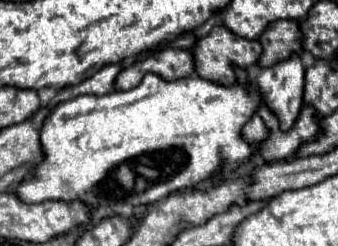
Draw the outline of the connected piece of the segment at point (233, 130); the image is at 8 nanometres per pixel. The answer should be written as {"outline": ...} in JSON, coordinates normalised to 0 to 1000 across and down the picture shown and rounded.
{"outline":[[[704,285],[704,341],[686,358],[645,350],[592,309],[491,333],[462,301],[432,301],[402,358],[373,374],[337,366],[302,390],[243,382],[213,407],[178,415],[154,447],[154,463],[130,488],[118,537],[130,659],[107,683],[95,724],[77,724],[53,748],[47,780],[83,829],[130,813],[243,813],[272,846],[325,837],[331,854],[385,878],[391,837],[450,829],[503,780],[568,764],[598,732],[609,732],[639,691],[651,691],[663,659],[740,650],[751,602],[710,561],[710,528],[751,455],[763,455],[781,480],[787,512],[799,520],[799,561],[775,577],[763,602],[763,626],[799,659],[852,650],[893,577],[929,569],[941,537],[941,488],[923,439],[899,439],[888,455],[888,480],[858,537],[828,537],[817,472],[787,431],[769,423],[763,382],[734,382],[728,333],[734,301],[722,285]]]}

